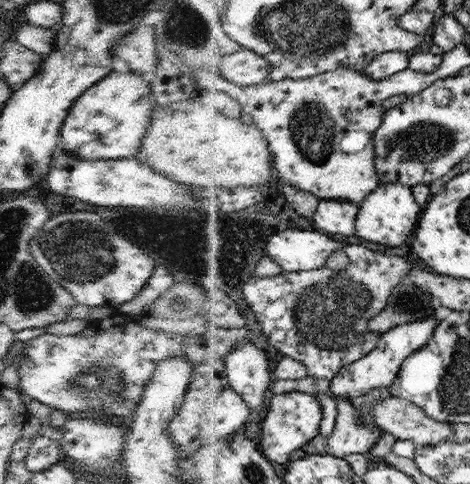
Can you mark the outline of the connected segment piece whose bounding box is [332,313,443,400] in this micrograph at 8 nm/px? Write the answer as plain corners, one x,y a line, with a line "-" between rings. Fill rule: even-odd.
434,313
424,320
420,319
416,322
400,325
390,332
381,335
378,348
371,354
368,354
363,360
344,368
339,376
336,376
332,385
332,392
335,398
352,400
370,392
391,388
396,380
399,379
400,372
403,371
404,362
419,352
422,348
427,347
435,335
436,328
442,324
443,320

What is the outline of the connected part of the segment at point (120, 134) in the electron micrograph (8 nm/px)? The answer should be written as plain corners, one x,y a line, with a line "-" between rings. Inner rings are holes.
132,69
112,70
86,89
72,105
61,128
60,147
83,160
114,160
136,156
152,118
151,84

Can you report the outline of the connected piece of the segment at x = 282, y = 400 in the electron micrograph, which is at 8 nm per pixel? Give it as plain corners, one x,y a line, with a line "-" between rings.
304,392
273,394
272,397
269,412
263,423
263,438
260,444
270,460
287,466
296,450
303,450
308,443
321,435
324,406
318,396

